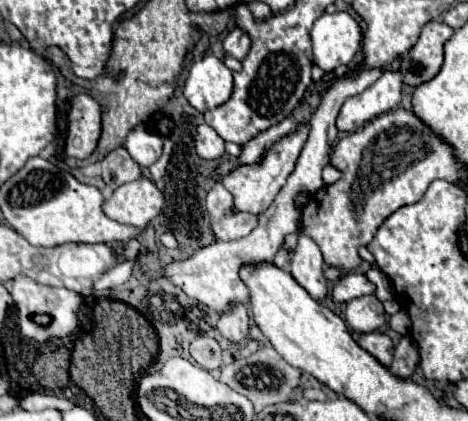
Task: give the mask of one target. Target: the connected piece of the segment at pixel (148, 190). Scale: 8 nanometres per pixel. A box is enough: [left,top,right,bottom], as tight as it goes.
[103,178,165,228]

